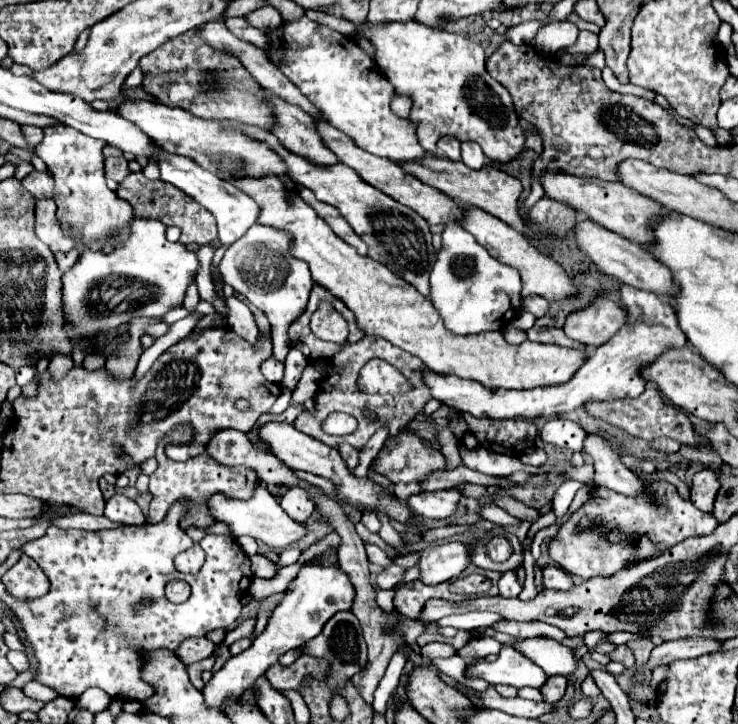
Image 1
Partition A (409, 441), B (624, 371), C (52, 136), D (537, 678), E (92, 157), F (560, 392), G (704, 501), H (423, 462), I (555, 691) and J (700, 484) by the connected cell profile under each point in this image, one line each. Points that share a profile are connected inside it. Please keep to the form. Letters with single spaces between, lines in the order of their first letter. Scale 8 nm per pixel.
A H
B F
C E
D
G J
I

